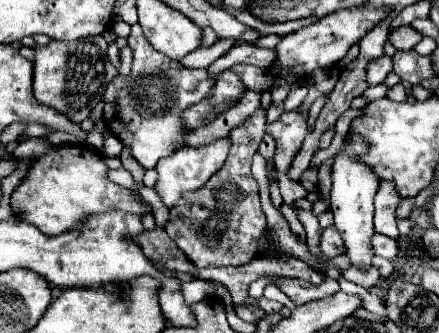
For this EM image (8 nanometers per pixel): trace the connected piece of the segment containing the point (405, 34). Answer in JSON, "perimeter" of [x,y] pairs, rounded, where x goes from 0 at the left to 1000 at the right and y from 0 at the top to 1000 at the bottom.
{"perimeter":[[[909,78],[900,90],[891,90],[886,102],[886,126],[904,144],[904,150],[932,150],[941,144],[964,108],[954,96],[945,96],[936,78]]]}

